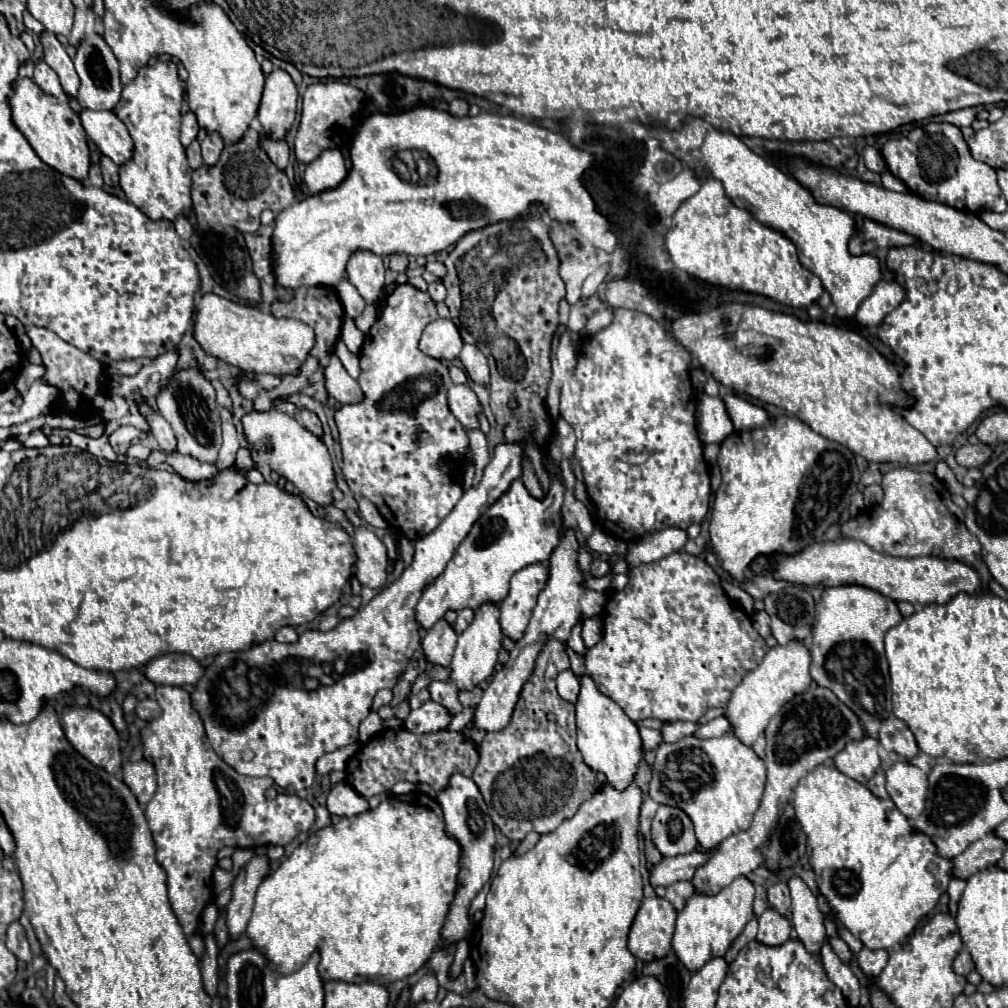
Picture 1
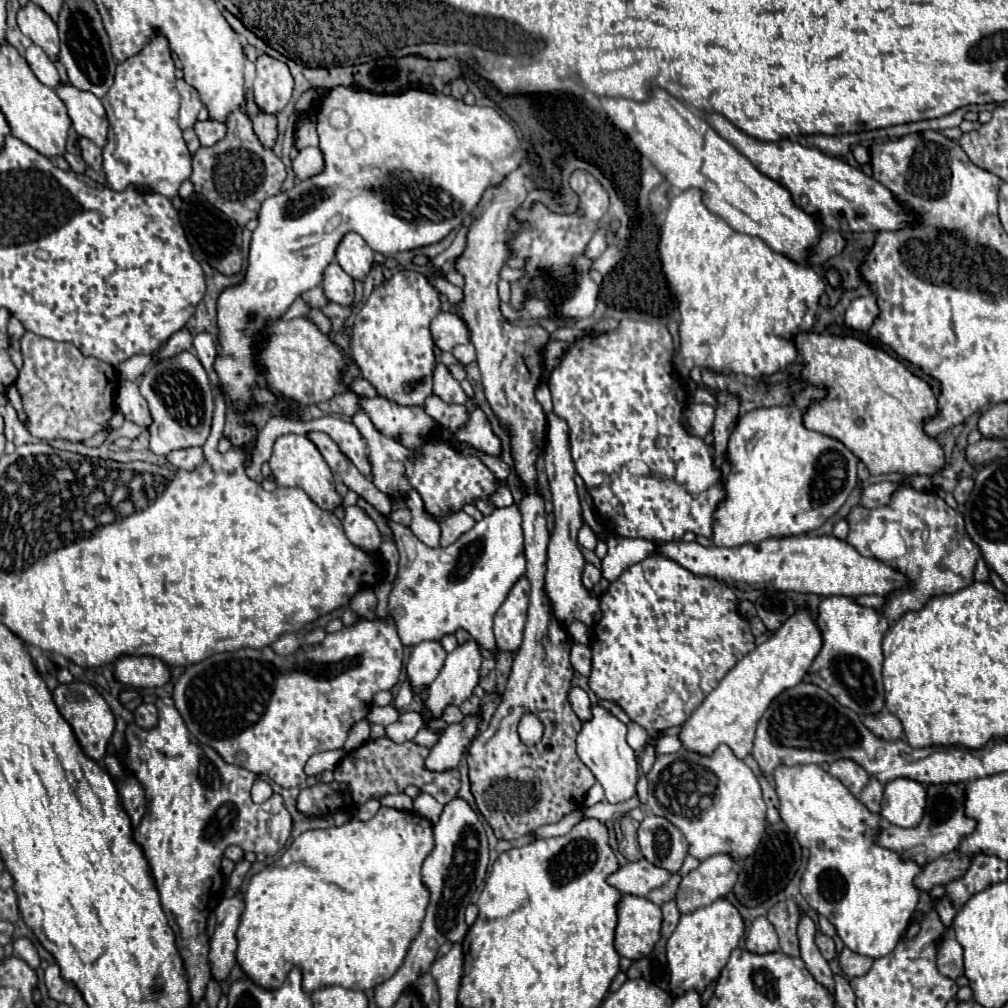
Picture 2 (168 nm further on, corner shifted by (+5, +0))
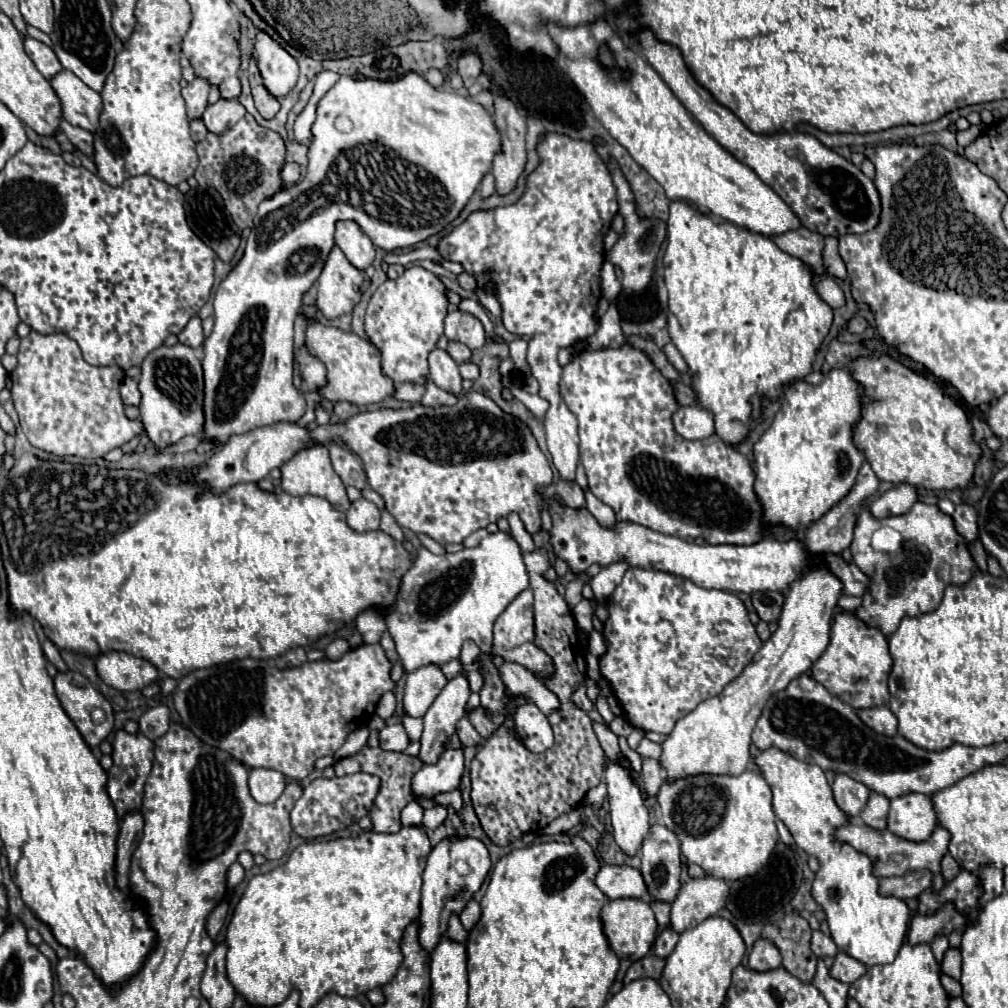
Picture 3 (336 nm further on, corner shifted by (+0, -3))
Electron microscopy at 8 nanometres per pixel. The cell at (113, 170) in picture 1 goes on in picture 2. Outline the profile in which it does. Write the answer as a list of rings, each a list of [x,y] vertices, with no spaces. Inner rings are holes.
[[[80,137],[78,145],[80,145],[82,159],[86,161],[86,165],[90,165],[94,171],[102,171],[102,149],[86,137]]]

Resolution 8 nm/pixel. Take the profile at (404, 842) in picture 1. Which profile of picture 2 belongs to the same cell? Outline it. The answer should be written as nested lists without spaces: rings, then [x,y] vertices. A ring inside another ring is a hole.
[[[380,807],[380,811],[370,821],[350,821],[342,827],[314,829],[314,831],[302,833],[300,837],[296,837],[292,841],[292,845],[286,849],[286,853],[278,861],[274,861],[260,873],[252,875],[252,879],[248,881],[248,887],[244,893],[244,911],[240,917],[238,931],[236,931],[236,939],[238,939],[236,963],[240,965],[244,975],[262,989],[278,989],[284,983],[284,979],[288,977],[292,967],[300,967],[302,989],[306,993],[312,993],[312,991],[328,987],[328,985],[364,991],[364,989],[372,989],[372,987],[388,981],[402,965],[402,961],[406,957],[406,949],[410,947],[410,941],[414,941],[414,937],[418,935],[422,917],[426,913],[426,905],[430,901],[430,893],[426,893],[426,887],[422,885],[420,867],[422,867],[422,861],[426,859],[426,853],[430,853],[432,847],[434,847],[434,835],[432,835],[430,821],[426,821],[418,813],[398,811],[398,809],[390,809],[390,807]]]

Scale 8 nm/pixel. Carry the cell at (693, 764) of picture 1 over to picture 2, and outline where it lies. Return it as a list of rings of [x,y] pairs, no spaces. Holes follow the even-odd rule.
[[[720,745],[710,757],[686,749],[672,755],[658,755],[646,777],[650,783],[650,811],[668,819],[684,833],[690,845],[688,853],[698,861],[720,853],[740,861],[750,857],[760,845],[766,829],[766,803],[758,777],[726,745]]]

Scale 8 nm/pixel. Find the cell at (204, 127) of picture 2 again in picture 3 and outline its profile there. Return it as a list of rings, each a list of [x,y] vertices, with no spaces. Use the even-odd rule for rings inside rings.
[[[219,100],[213,106],[207,106],[201,120],[209,132],[223,134],[229,132],[245,114],[245,108],[239,104],[239,100]]]

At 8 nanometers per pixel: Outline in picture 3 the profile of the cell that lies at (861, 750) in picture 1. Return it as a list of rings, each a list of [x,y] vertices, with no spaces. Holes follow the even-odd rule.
[[[837,774],[833,782],[833,796],[841,810],[845,810],[851,818],[859,816],[863,806],[869,798],[869,788],[865,784],[859,784],[855,778],[847,774]]]

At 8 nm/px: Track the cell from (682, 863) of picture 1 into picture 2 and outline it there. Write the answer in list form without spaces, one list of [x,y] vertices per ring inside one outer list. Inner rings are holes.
[[[640,859],[636,863],[626,863],[616,873],[606,877],[608,885],[618,889],[622,895],[630,893],[638,897],[646,897],[652,889],[662,887],[668,879],[670,873],[658,869],[656,865],[650,865],[646,859]]]

